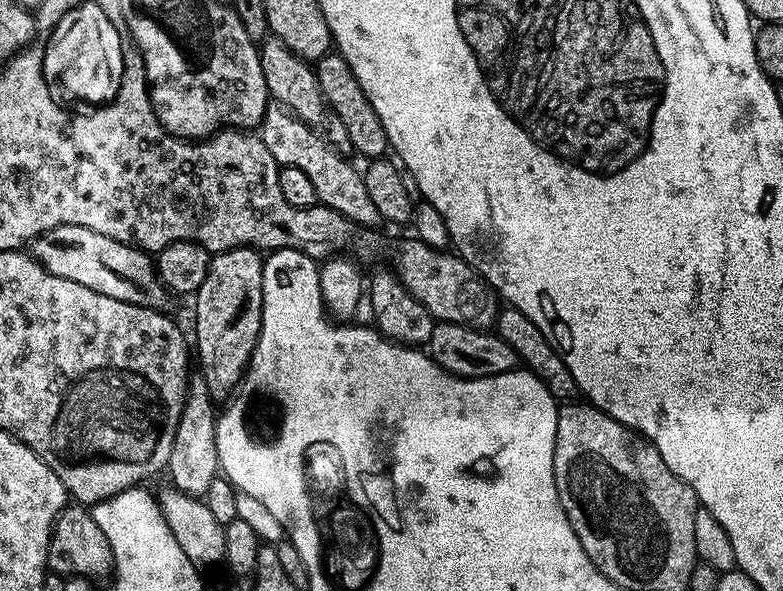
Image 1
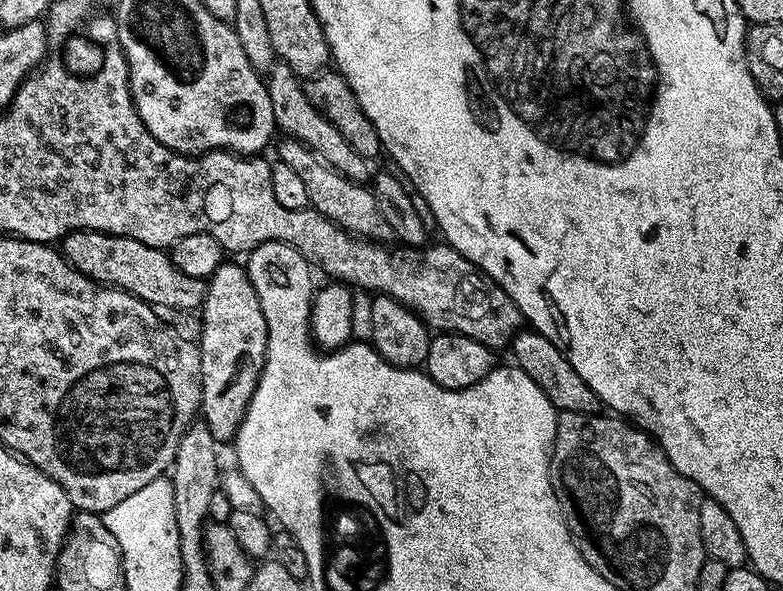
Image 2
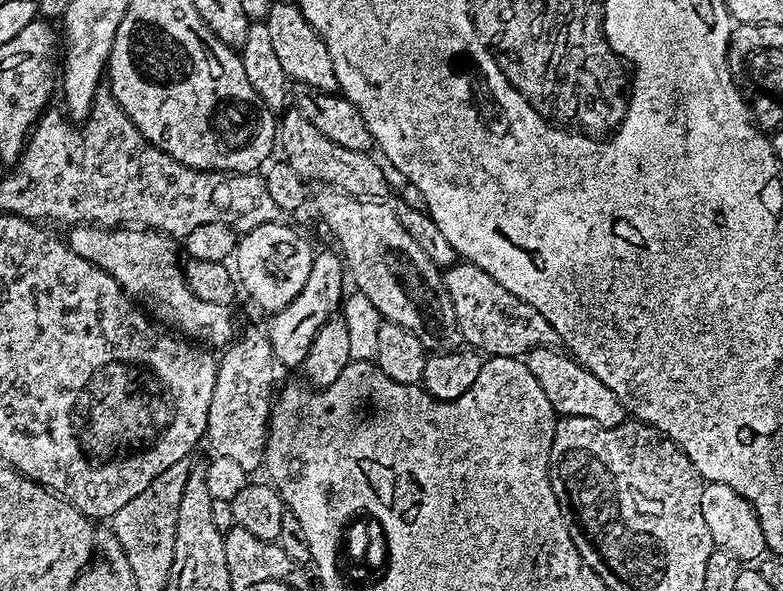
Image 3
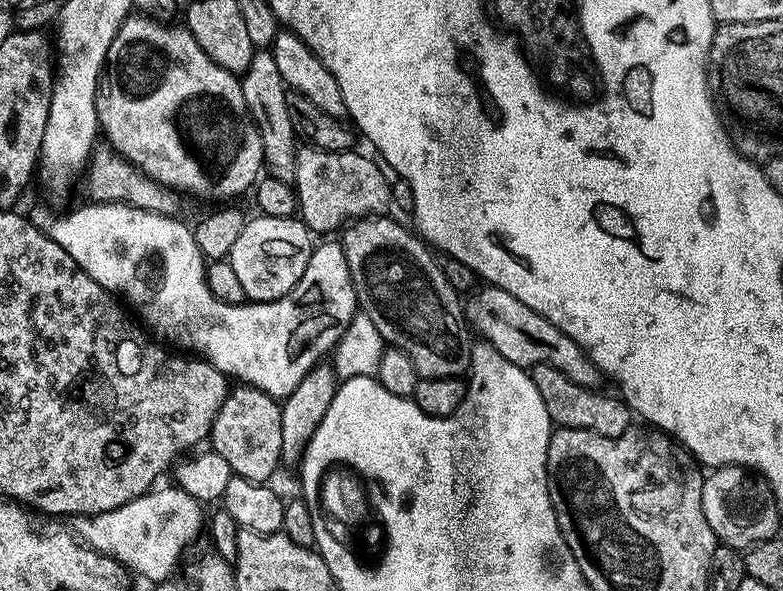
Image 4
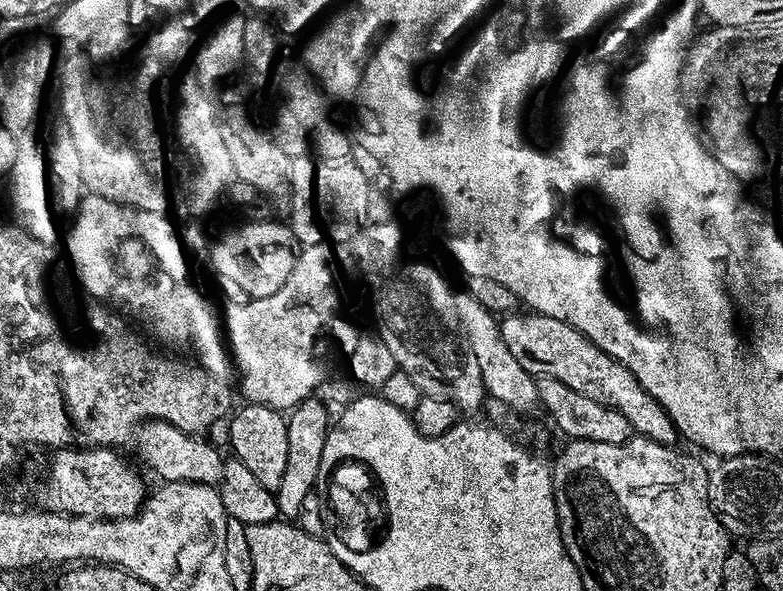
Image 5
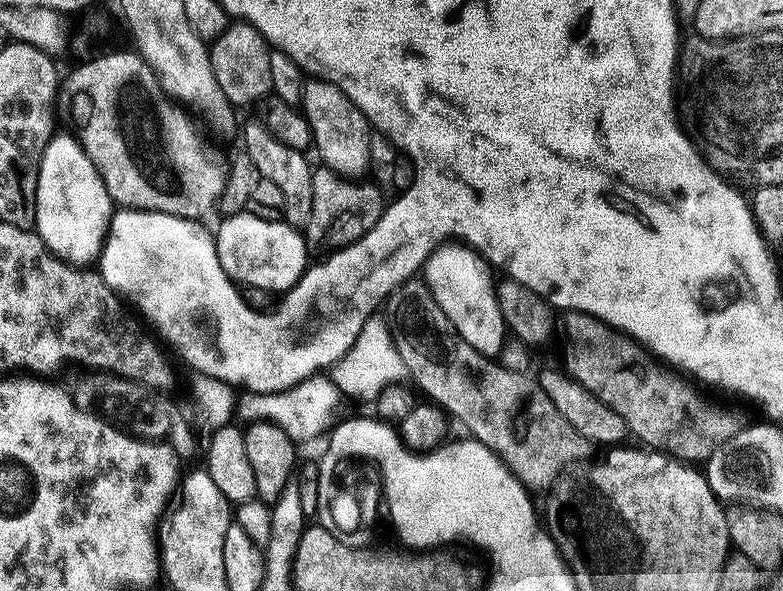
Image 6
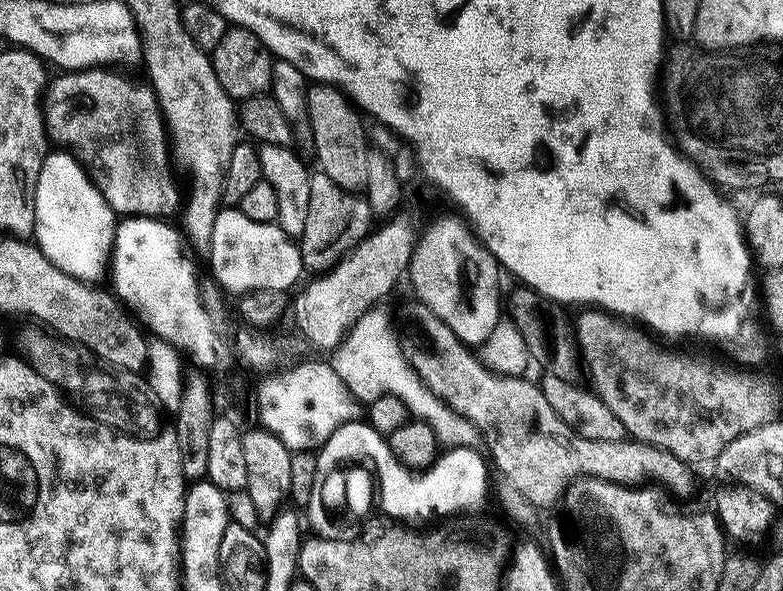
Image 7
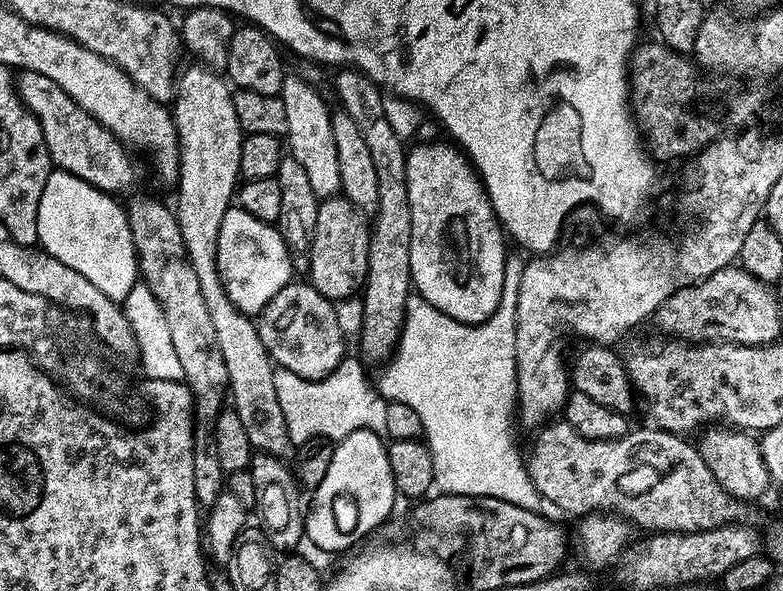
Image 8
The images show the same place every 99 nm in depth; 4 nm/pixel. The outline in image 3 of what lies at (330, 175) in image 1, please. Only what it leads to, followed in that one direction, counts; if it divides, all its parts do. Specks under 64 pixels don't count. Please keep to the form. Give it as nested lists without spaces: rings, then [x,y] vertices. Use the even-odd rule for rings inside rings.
[[[320,190],[316,208],[333,238],[340,243],[338,252],[351,283],[352,280],[356,283],[355,291],[370,298],[387,323],[410,330],[429,353],[440,352],[447,345],[444,343],[448,336],[457,335],[452,303],[441,269],[430,262],[414,243],[414,238],[406,234],[396,217],[396,208],[387,208],[384,202],[373,202],[368,198],[345,196],[335,190]]]

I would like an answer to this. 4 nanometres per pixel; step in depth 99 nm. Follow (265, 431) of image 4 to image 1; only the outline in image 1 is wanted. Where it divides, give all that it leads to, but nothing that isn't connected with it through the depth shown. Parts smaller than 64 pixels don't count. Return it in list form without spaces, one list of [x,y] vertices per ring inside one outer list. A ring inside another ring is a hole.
[[[241,246],[239,248],[231,248],[229,252],[217,252],[212,256],[212,261],[208,267],[206,278],[202,282],[200,289],[194,293],[196,300],[196,344],[194,340],[194,348],[200,351],[200,370],[202,379],[206,382],[212,399],[217,402],[224,402],[229,399],[230,394],[235,393],[239,383],[244,379],[245,372],[248,371],[248,363],[252,357],[252,351],[256,349],[256,343],[260,337],[260,327],[262,326],[262,278],[264,277],[264,261],[265,257],[261,255],[256,248],[252,246]]]

